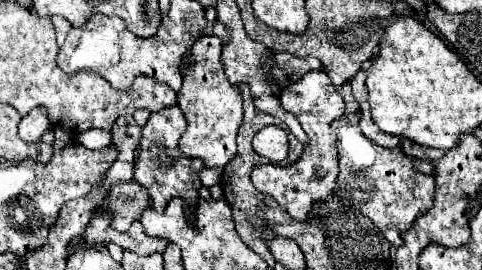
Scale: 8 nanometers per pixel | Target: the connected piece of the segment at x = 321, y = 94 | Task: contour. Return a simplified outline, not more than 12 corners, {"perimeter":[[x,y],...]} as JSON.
{"perimeter":[[324,70],[280,102],[310,142],[294,164],[258,164],[250,180],[294,220],[330,198],[338,176],[330,122],[344,100]]}

